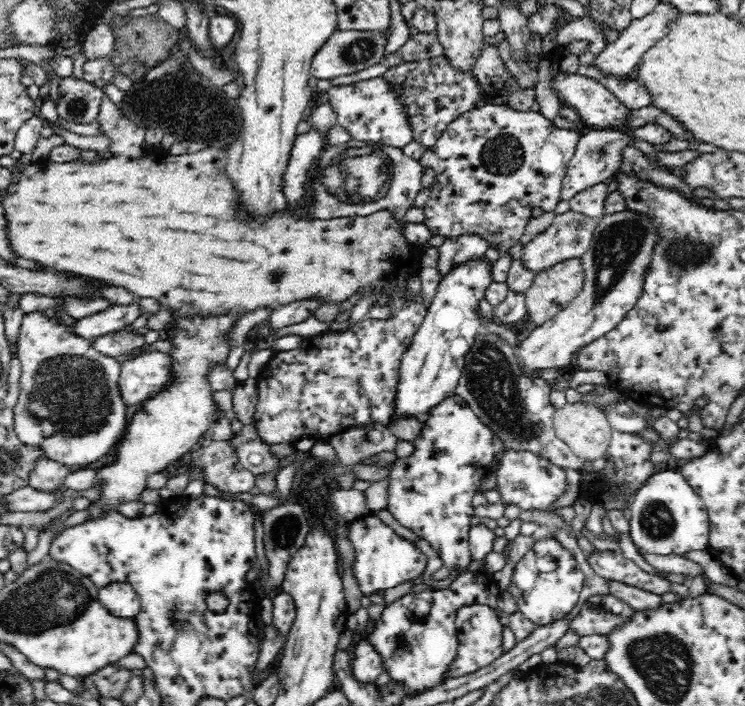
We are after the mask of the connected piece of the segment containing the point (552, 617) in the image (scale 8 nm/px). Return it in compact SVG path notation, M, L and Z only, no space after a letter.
M549 536L535 542L516 563L513 574L507 591L518 603L519 612L538 626L555 623L567 616L578 604L585 579L572 553Z

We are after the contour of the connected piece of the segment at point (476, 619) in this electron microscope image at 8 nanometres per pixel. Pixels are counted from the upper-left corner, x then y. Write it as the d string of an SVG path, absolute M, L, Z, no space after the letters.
M468 606L460 608L455 619L455 629L459 640L459 654L456 663L451 666L451 676L464 676L468 673L484 668L484 666L495 663L504 656L502 629L504 626L499 620L499 610L488 606Z

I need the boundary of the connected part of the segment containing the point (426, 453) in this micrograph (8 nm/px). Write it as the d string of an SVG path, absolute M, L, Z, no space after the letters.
M454 394L450 398L446 398L443 403L440 403L438 407L433 408L430 412L430 416L424 423L423 431L421 435L413 442L415 449L414 454L410 458L405 459L403 465L398 465L389 476L391 478L391 485L388 487L387 496L387 509L393 514L393 516L400 522L400 524L408 527L418 537L424 538L429 542L439 556L443 560L444 564L449 567L449 570L455 565L459 565L462 570L466 570L470 563L470 551L469 551L469 530L471 529L470 520L473 516L472 497L474 494L480 491L480 479L485 473L486 469L491 467L494 458L506 450L504 441L490 428L472 409L469 402L459 394Z

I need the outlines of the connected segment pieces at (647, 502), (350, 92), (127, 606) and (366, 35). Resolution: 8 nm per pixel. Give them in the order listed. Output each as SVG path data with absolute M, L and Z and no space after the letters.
M666 468L665 471L661 470L651 476L648 482L635 492L628 504L626 514L630 523L629 535L640 554L660 554L660 556L674 554L674 556L687 558L689 552L708 550L711 526L707 508L704 500L680 471Z
M380 77L359 81L353 85L333 86L328 92L329 104L338 114L338 126L346 129L352 140L360 143L386 144L400 149L413 142L412 132L407 126L405 110L399 104L399 98Z
M114 582L100 587L100 603L117 618L134 619L141 610L138 594L128 583Z
M338 29L319 50L311 64L311 78L318 80L334 80L340 76L348 74L358 74L374 64L380 62L384 46L386 46L386 37L380 33L358 32L354 30L342 31Z

